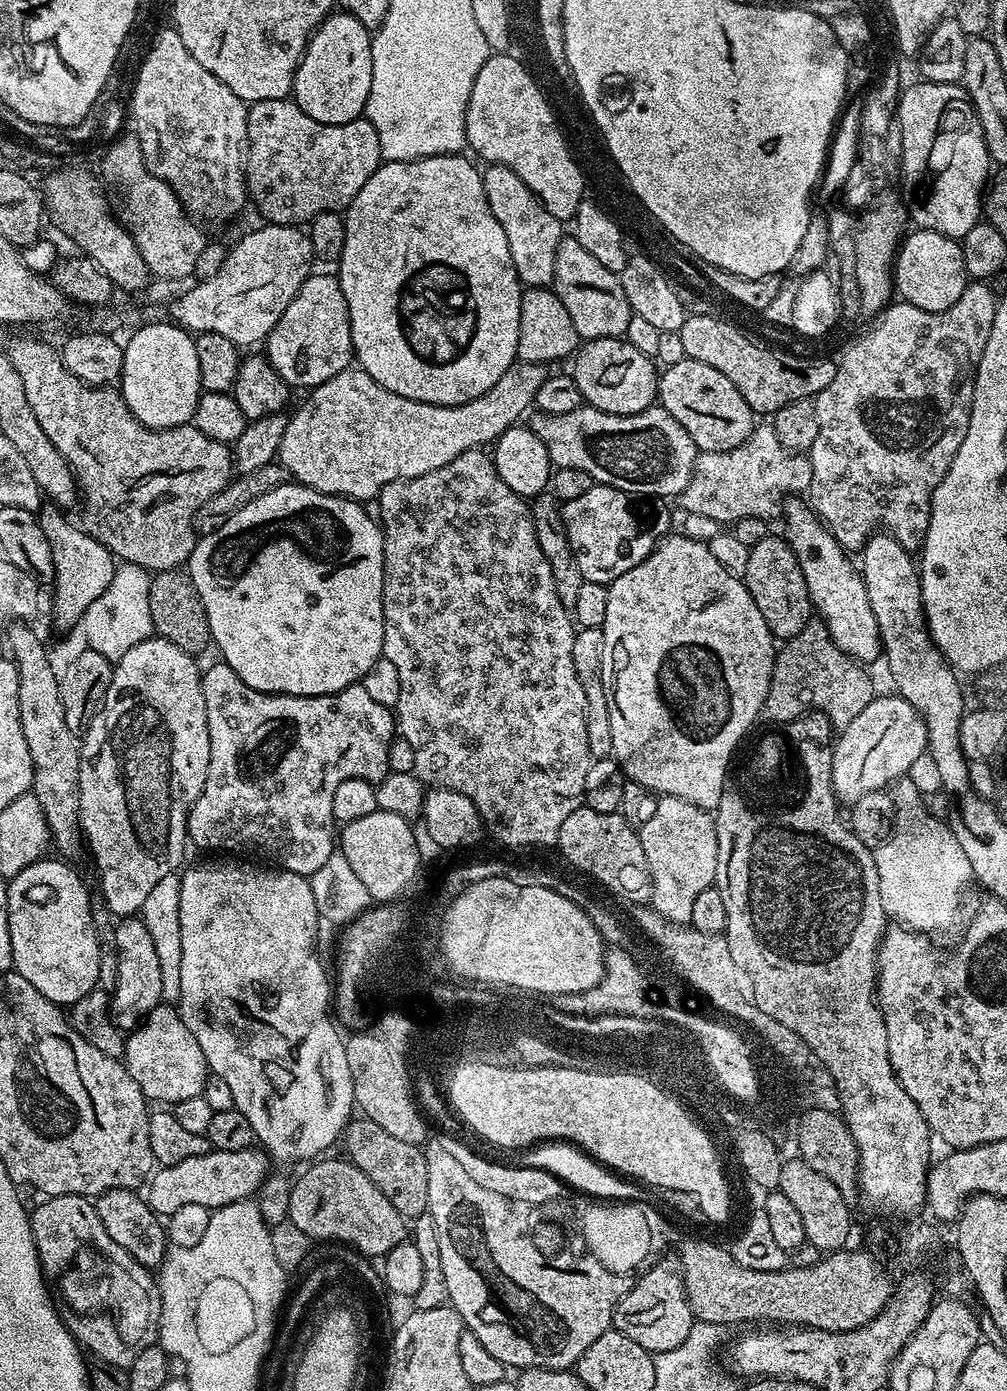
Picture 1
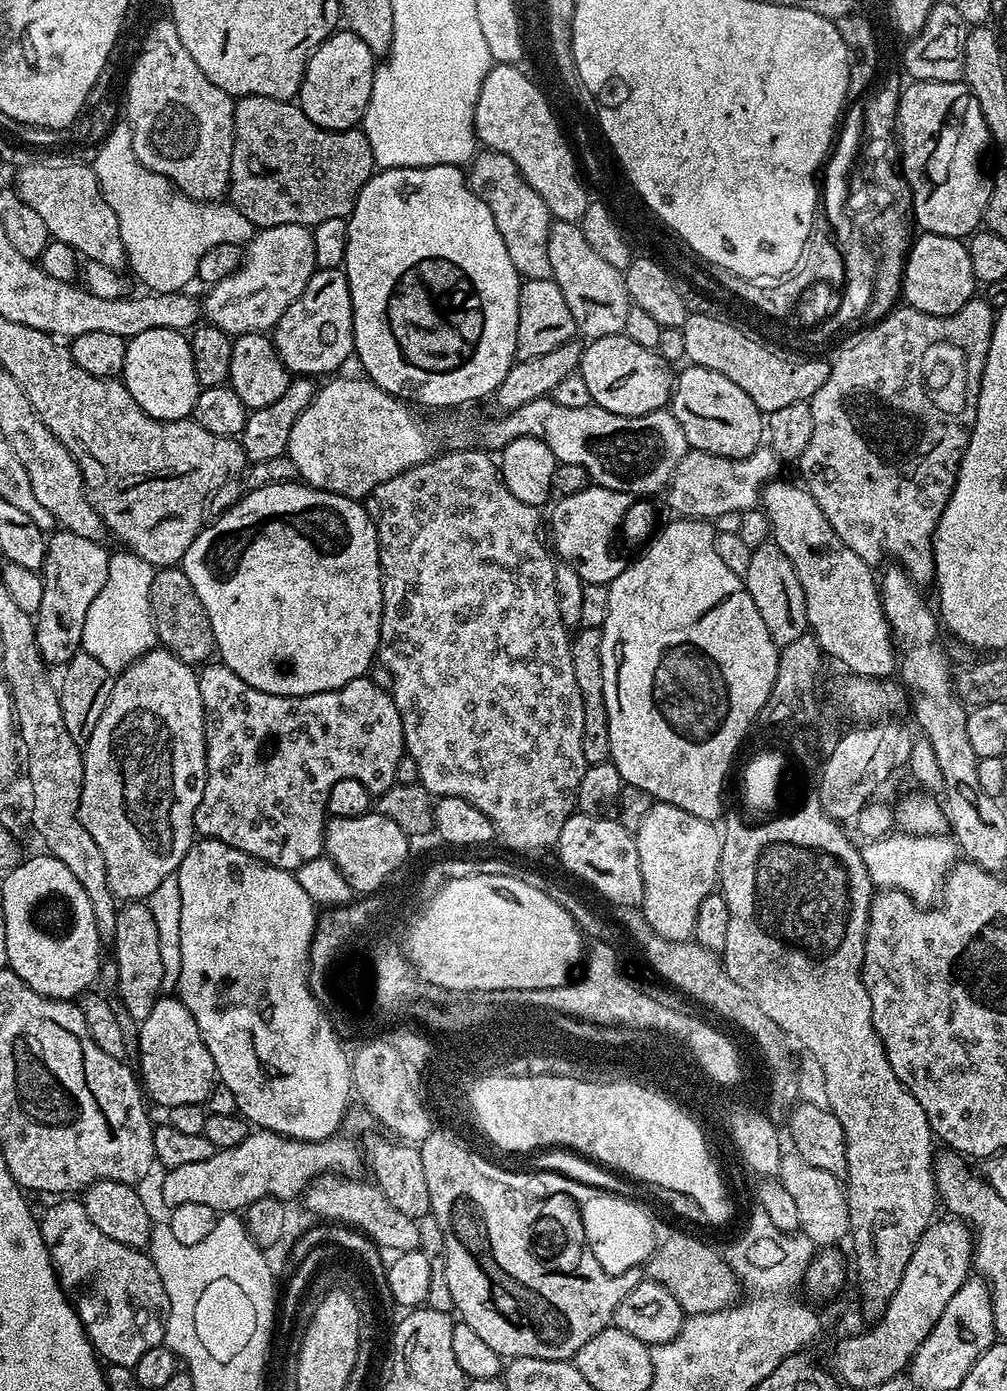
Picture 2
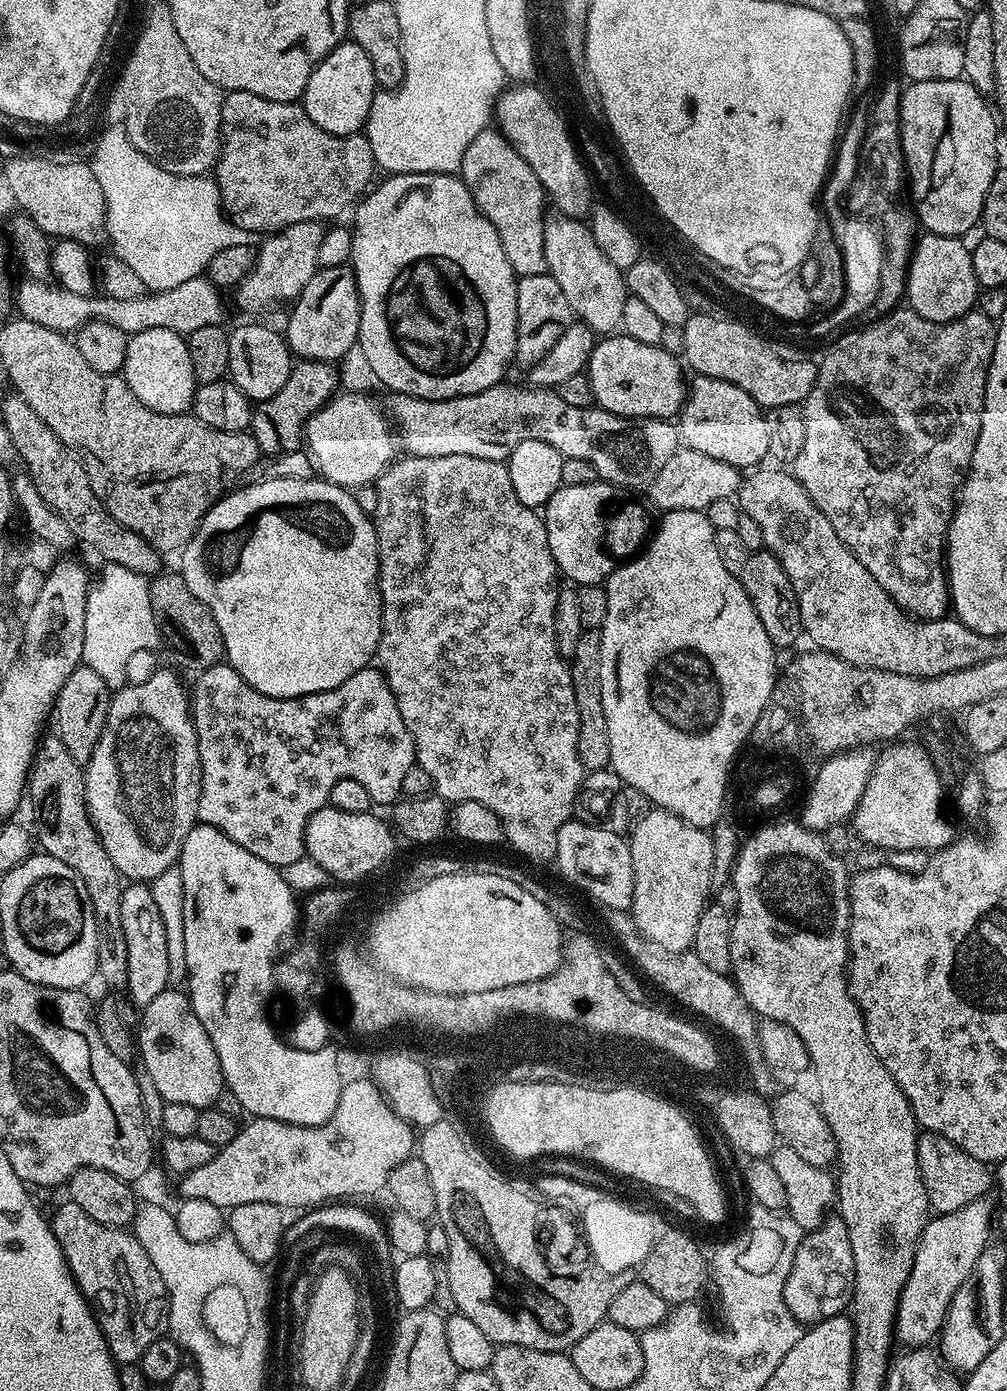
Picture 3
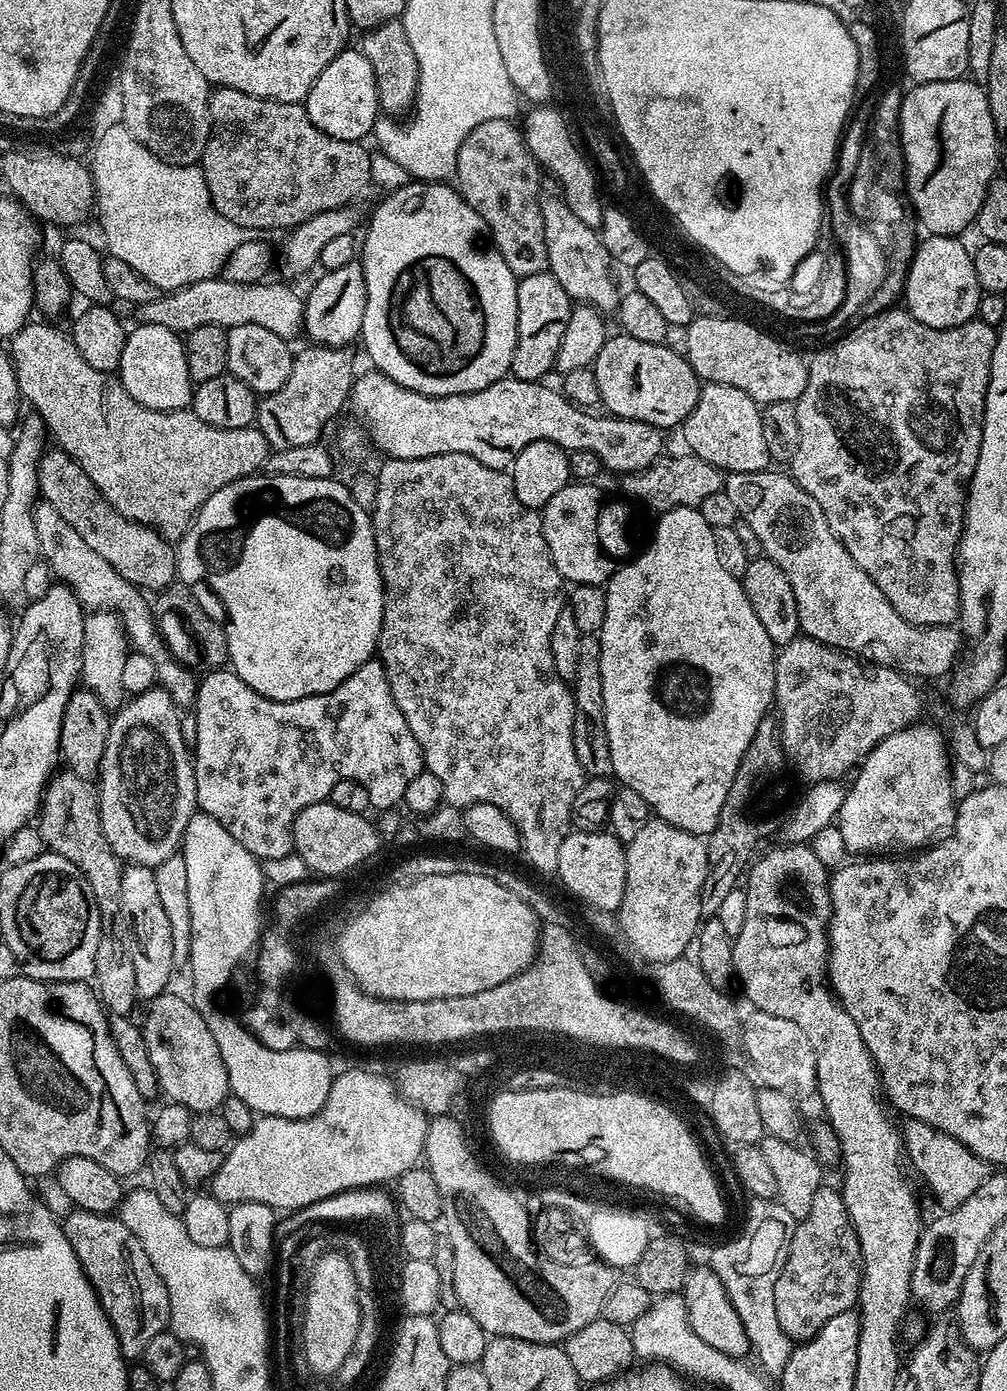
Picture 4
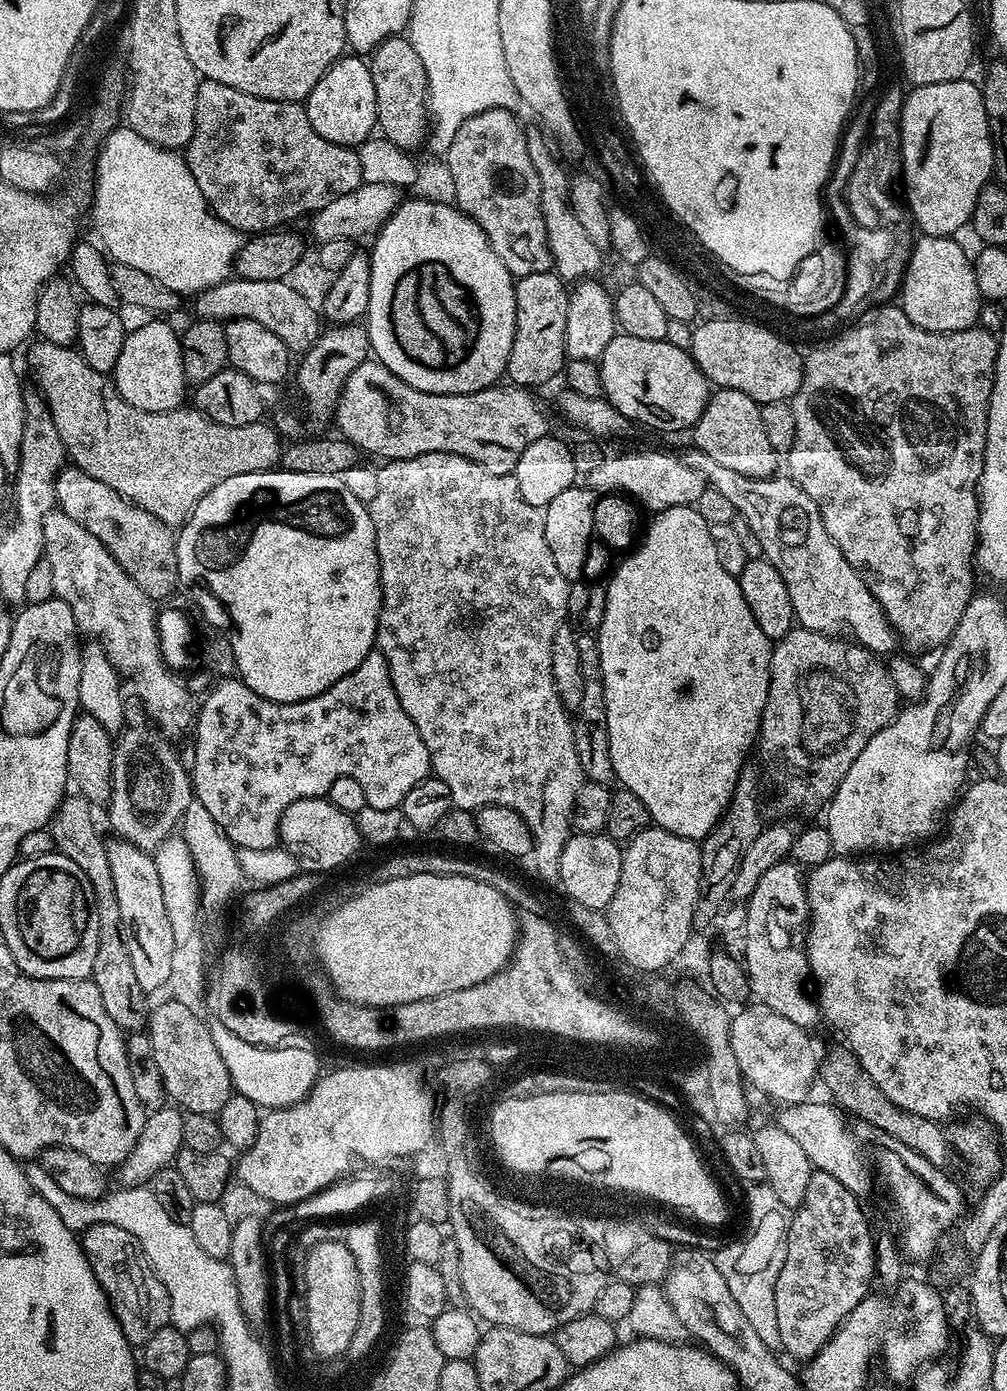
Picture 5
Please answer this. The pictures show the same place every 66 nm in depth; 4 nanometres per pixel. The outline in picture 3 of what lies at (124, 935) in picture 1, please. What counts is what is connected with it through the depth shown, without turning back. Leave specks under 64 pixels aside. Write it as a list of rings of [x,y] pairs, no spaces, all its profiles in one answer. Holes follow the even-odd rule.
[[[132,882],[125,887],[122,894],[122,934],[126,934],[126,962],[128,963],[128,982],[126,991],[128,996],[142,1010],[158,994],[162,994],[170,987],[170,958],[166,954],[166,926],[162,926],[162,914],[158,914],[158,906],[154,903],[151,887],[144,882]]]

